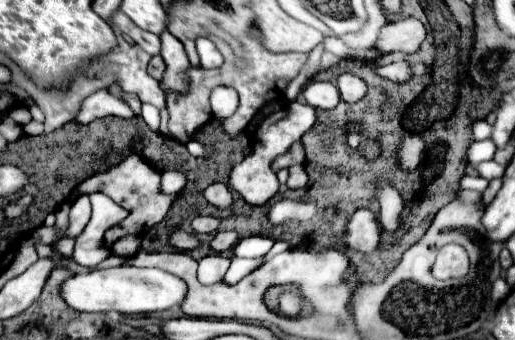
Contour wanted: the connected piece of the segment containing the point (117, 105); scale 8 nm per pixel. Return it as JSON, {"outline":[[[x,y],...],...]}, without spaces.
{"outline":[[[101,88],[81,104],[77,122],[91,122],[95,118],[103,118],[105,114],[121,114],[123,118],[135,118],[135,112],[119,94],[109,92],[109,88]]]}

